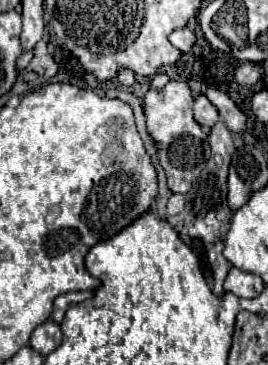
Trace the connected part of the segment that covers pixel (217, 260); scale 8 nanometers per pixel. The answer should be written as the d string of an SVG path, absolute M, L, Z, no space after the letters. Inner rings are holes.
M217 242L217 244L209 250L207 260L209 260L209 266L211 266L211 270L213 270L213 278L215 278L213 294L219 296L219 298L223 298L223 294L225 294L225 290L223 290L223 280L225 280L229 268L231 268L229 260L223 256L223 242Z

